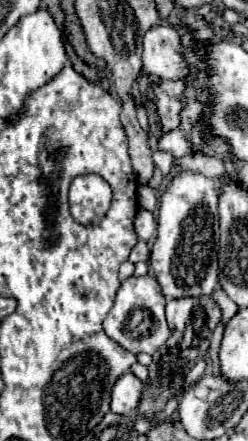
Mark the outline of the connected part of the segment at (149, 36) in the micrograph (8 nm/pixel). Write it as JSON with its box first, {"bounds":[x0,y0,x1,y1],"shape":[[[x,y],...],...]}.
{"bounds":[142,26,186,80],"shape":[[[152,26],[144,34],[142,62],[146,74],[154,74],[162,80],[176,80],[186,76],[182,44],[172,26]]]}

